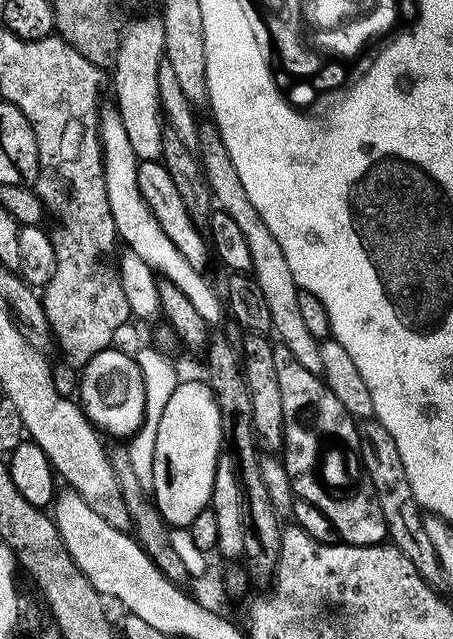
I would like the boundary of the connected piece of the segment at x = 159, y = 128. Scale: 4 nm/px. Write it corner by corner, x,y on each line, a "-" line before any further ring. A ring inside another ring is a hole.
162,16
139,17
122,30
113,66
115,97
119,100
117,108
121,123
125,123
129,143
140,161
157,161
163,156
165,118
160,108
158,68
165,57
164,51
165,27

